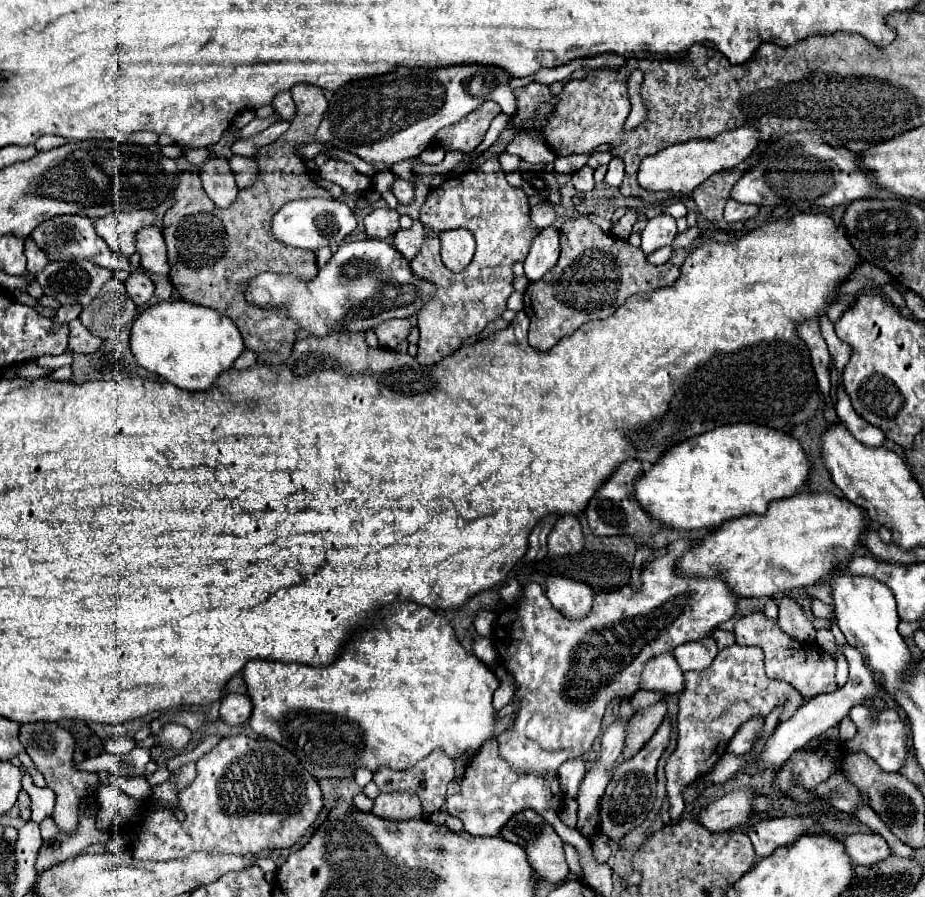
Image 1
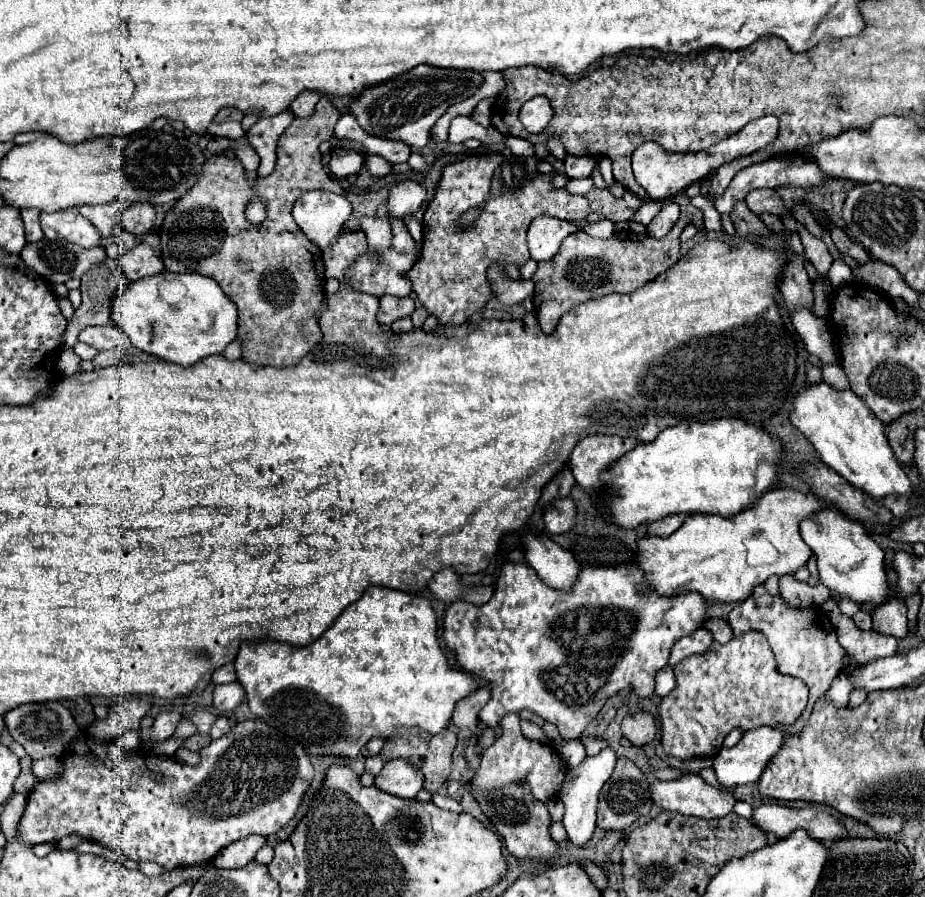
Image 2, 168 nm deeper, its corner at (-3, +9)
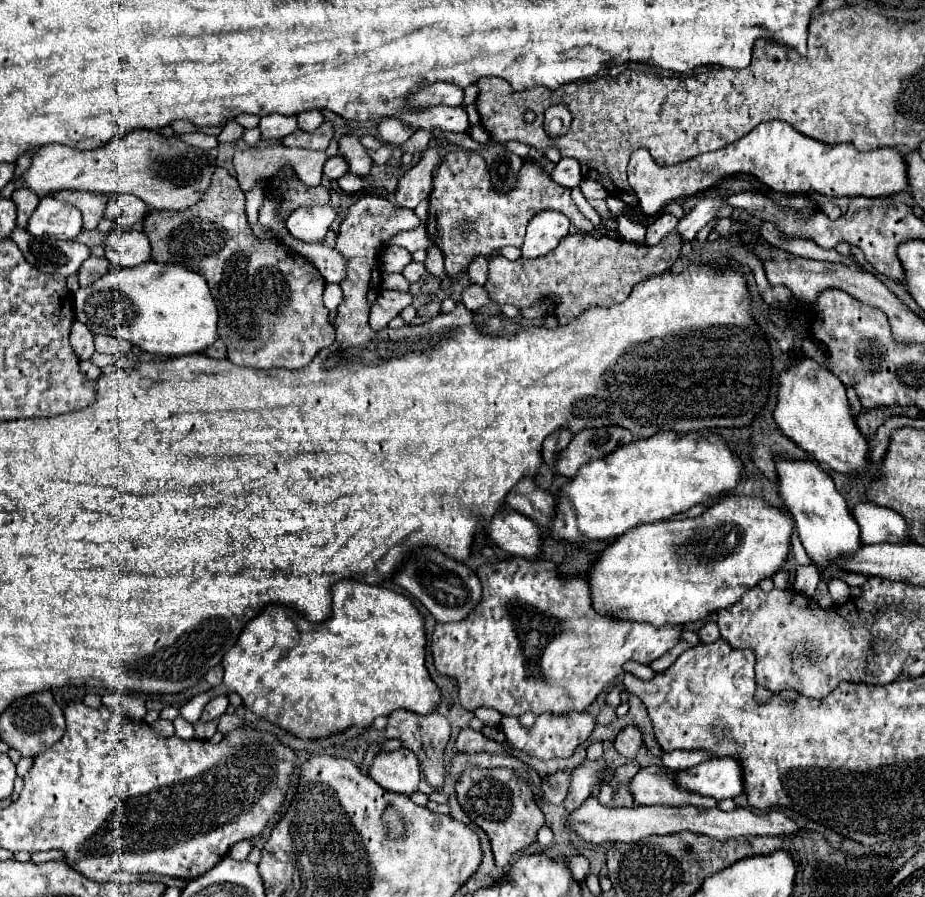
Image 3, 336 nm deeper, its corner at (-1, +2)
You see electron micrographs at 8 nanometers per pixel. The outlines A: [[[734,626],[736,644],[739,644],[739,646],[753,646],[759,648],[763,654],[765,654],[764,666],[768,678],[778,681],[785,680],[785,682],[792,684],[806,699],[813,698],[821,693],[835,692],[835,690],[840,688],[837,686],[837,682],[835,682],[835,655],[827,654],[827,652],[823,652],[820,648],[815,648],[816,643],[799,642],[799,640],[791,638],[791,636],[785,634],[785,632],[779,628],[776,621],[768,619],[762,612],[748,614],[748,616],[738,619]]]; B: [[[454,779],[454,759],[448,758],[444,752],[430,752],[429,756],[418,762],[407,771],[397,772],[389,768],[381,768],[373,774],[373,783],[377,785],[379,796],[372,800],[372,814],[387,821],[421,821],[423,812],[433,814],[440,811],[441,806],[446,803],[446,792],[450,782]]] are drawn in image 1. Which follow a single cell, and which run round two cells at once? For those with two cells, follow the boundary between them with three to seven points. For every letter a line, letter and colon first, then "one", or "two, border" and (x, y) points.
A: one
B: two, border (380, 793), (390, 793), (392, 791), (413, 793), (420, 802), (423, 811)

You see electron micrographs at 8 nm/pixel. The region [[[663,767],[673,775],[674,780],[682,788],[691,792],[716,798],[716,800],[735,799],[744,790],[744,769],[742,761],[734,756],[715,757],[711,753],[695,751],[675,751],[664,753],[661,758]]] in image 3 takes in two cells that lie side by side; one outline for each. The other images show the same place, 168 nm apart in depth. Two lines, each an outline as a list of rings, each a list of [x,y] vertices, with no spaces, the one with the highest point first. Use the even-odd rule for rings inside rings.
[[[702,750],[675,751],[664,753],[661,760],[663,767],[673,774],[679,770],[694,768],[694,766],[698,766],[698,764],[702,764],[702,762],[706,762],[714,757],[715,755]]]
[[[734,756],[714,757],[672,775],[682,788],[719,801],[745,793],[742,761]]]

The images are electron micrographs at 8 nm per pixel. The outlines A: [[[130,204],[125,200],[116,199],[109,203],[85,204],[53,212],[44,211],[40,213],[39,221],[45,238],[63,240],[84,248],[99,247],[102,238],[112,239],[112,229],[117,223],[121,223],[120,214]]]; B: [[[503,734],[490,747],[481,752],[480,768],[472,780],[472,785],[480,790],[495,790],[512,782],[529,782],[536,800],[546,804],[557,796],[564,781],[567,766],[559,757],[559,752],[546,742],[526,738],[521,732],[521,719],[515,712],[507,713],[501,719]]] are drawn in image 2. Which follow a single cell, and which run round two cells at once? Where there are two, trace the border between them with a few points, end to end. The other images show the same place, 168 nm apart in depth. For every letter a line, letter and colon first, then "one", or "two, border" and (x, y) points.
A: two, border (77, 208), (98, 231), (101, 238)
B: one

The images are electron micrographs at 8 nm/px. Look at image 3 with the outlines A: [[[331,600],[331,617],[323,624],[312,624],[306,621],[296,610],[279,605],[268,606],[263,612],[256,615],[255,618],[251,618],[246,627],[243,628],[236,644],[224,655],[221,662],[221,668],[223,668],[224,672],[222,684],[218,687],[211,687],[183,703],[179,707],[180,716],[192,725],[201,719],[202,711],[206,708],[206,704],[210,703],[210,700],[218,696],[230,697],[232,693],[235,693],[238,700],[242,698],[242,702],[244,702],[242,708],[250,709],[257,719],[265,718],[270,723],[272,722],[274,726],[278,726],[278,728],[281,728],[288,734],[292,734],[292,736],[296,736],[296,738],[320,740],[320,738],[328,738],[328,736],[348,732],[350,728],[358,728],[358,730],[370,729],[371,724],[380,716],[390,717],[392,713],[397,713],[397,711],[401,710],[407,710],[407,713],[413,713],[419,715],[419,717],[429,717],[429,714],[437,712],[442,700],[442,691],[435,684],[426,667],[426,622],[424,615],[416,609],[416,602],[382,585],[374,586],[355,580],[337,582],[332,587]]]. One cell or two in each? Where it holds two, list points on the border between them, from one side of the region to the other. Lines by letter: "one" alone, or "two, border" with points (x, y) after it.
A: one

